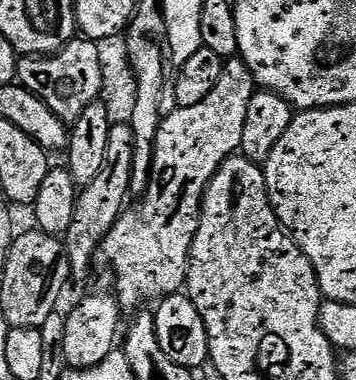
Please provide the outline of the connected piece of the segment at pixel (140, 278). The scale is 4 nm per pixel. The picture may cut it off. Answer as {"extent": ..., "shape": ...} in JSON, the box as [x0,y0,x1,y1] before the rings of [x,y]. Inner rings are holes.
{"extent":[103,56,254,312],"shape":[[[239,56],[230,58],[224,63],[215,90],[205,100],[190,107],[174,108],[162,117],[161,126],[157,129],[157,140],[153,145],[153,172],[149,188],[140,199],[141,206],[134,210],[126,209],[103,243],[103,256],[105,254],[106,260],[113,265],[113,274],[117,277],[115,293],[122,311],[133,312],[146,304],[156,303],[170,294],[178,293],[186,285],[191,244],[195,240],[195,232],[199,232],[205,190],[213,181],[217,169],[240,151],[243,124],[247,124],[247,108],[254,93],[253,73],[248,64]]]}

